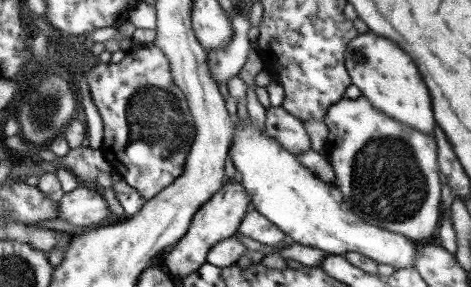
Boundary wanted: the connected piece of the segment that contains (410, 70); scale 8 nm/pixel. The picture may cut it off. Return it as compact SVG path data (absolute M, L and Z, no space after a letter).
M358 33L349 41L347 49L349 51L345 51L344 57L345 67L349 71L347 75L350 83L359 89L360 95L383 115L389 115L391 119L405 123L415 131L433 135L435 121L431 113L429 93L409 55L405 55L395 43L373 33Z

